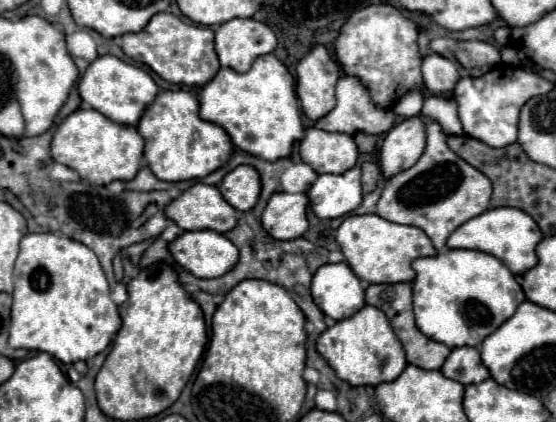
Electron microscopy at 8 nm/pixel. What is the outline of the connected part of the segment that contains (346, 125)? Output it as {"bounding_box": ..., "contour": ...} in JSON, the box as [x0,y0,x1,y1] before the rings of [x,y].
{"bounding_box":[314,75,396,135],"contour":[[[342,75],[340,81],[336,83],[336,107],[328,115],[320,117],[314,123],[314,127],[322,129],[322,131],[338,131],[338,133],[348,133],[348,135],[354,135],[358,131],[380,135],[380,133],[388,131],[394,125],[394,119],[396,117],[394,117],[394,113],[390,109],[378,109],[370,101],[370,95],[368,95],[366,87],[362,87],[356,77]]]}

